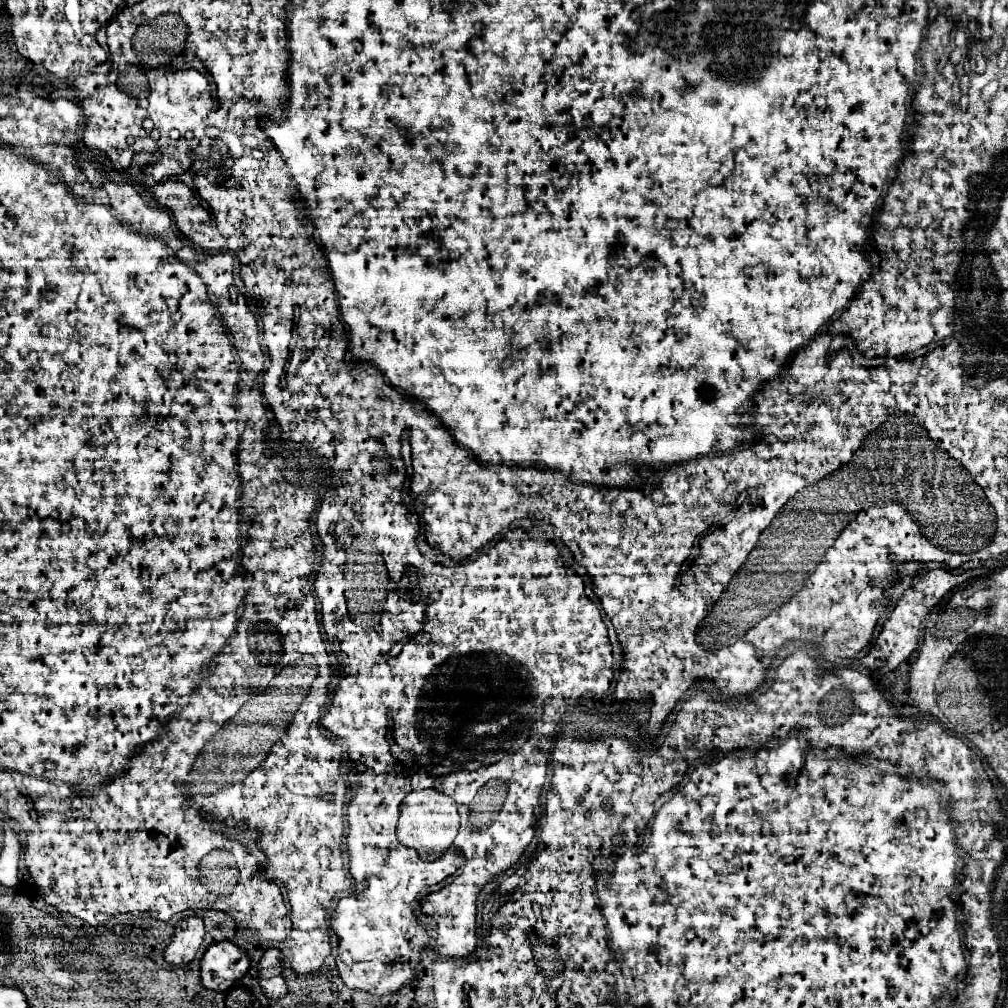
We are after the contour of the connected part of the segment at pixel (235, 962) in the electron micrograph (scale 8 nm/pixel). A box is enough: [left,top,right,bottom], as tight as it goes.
[201,941,251,991]

